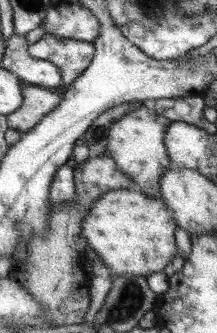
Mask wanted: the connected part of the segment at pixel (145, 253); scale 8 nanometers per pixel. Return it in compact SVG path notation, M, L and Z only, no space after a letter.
M135 188L104 192L92 204L88 214L81 224L81 235L85 237L88 248L93 249L97 257L101 257L113 275L132 274L146 278L149 274L163 271L178 254L175 239L177 222L173 221L172 211L161 197L147 196Z

